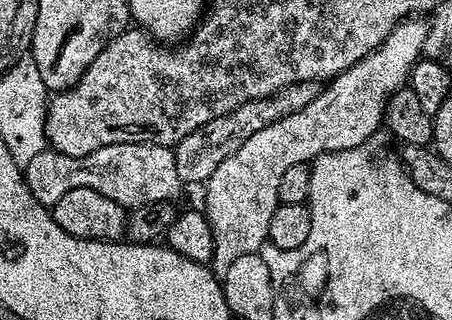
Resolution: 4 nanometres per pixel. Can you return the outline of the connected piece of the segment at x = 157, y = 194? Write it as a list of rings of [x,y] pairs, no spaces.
[[[114,143],[110,147],[98,147],[98,151],[90,151],[90,155],[81,157],[62,155],[51,147],[45,147],[22,168],[30,195],[49,207],[58,203],[66,191],[74,191],[74,187],[90,187],[106,195],[106,199],[114,199],[114,203],[126,211],[144,204],[175,202],[182,188],[175,152],[167,145],[154,143]]]

